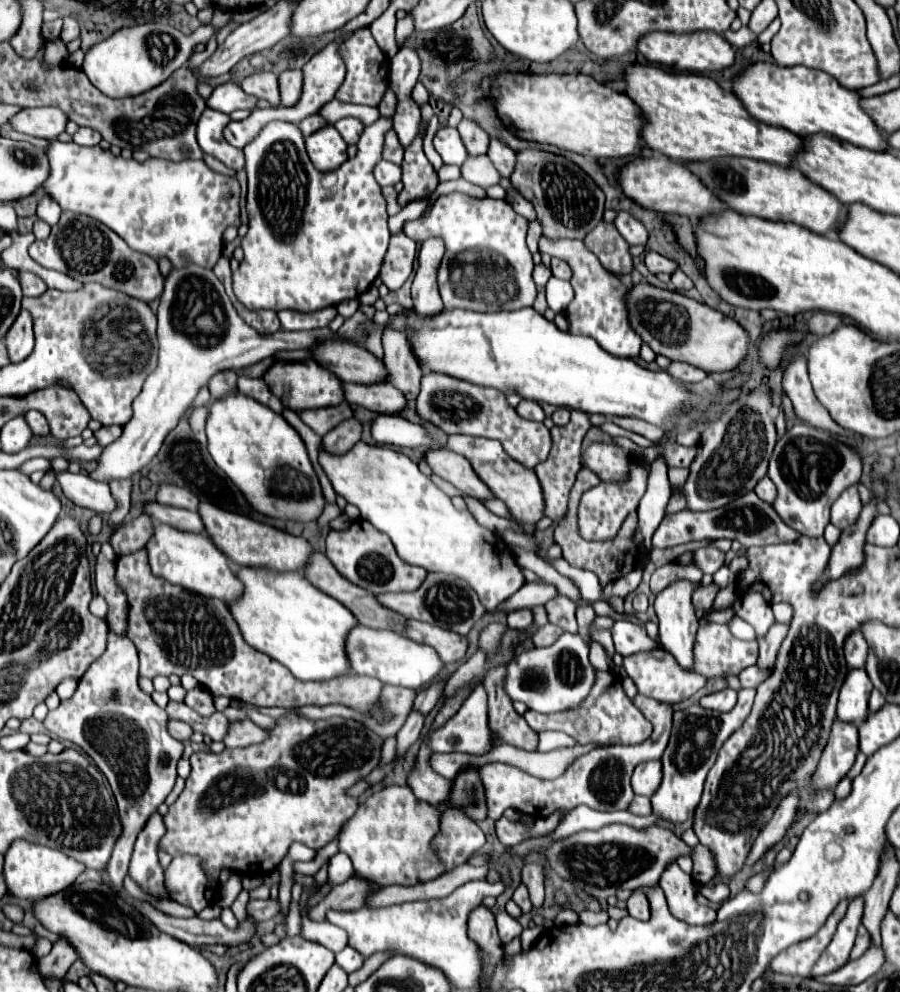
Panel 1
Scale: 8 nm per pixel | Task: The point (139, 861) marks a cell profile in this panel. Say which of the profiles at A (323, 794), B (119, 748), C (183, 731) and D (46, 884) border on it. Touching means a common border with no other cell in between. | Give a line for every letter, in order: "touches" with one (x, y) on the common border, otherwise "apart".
A: touches (165, 832)
B: touches (135, 840)
C: apart
D: apart

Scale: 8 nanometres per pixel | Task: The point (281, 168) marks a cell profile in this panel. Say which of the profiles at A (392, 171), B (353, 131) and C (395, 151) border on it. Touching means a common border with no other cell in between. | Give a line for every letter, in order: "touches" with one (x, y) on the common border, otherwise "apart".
A: touches (374, 175)
B: touches (361, 134)
C: touches (383, 142)

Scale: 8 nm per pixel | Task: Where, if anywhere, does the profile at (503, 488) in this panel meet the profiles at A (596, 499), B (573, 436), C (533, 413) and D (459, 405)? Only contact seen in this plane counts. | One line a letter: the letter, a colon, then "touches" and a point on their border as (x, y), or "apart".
A: apart
B: touches (542, 490)
C: apart
D: touches (500, 444)

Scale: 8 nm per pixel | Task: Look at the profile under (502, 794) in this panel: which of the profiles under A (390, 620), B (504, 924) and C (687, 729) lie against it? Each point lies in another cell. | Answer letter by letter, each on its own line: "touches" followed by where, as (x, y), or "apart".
A: apart
B: apart
C: touches (670, 736)

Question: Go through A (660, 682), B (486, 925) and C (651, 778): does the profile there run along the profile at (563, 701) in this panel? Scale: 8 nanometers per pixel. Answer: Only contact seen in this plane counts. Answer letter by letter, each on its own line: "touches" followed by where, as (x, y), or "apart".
A: apart
B: apart
C: apart

